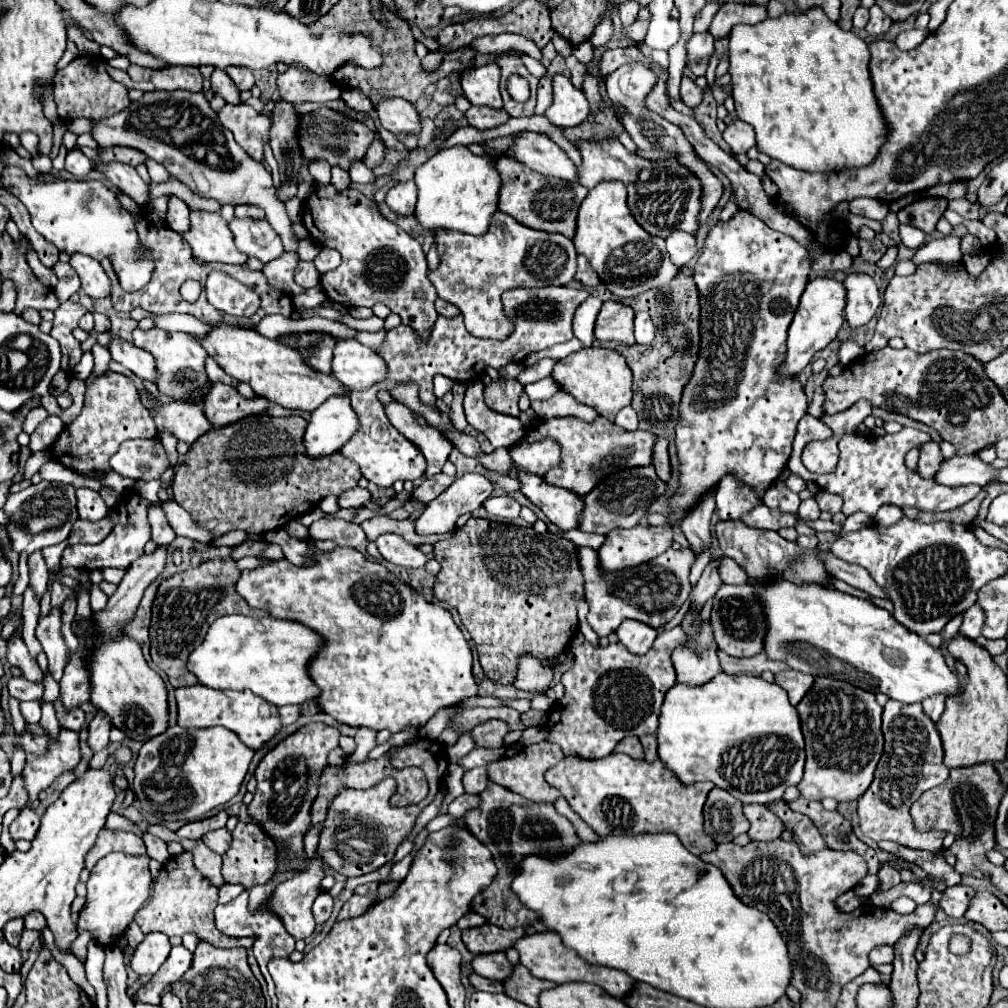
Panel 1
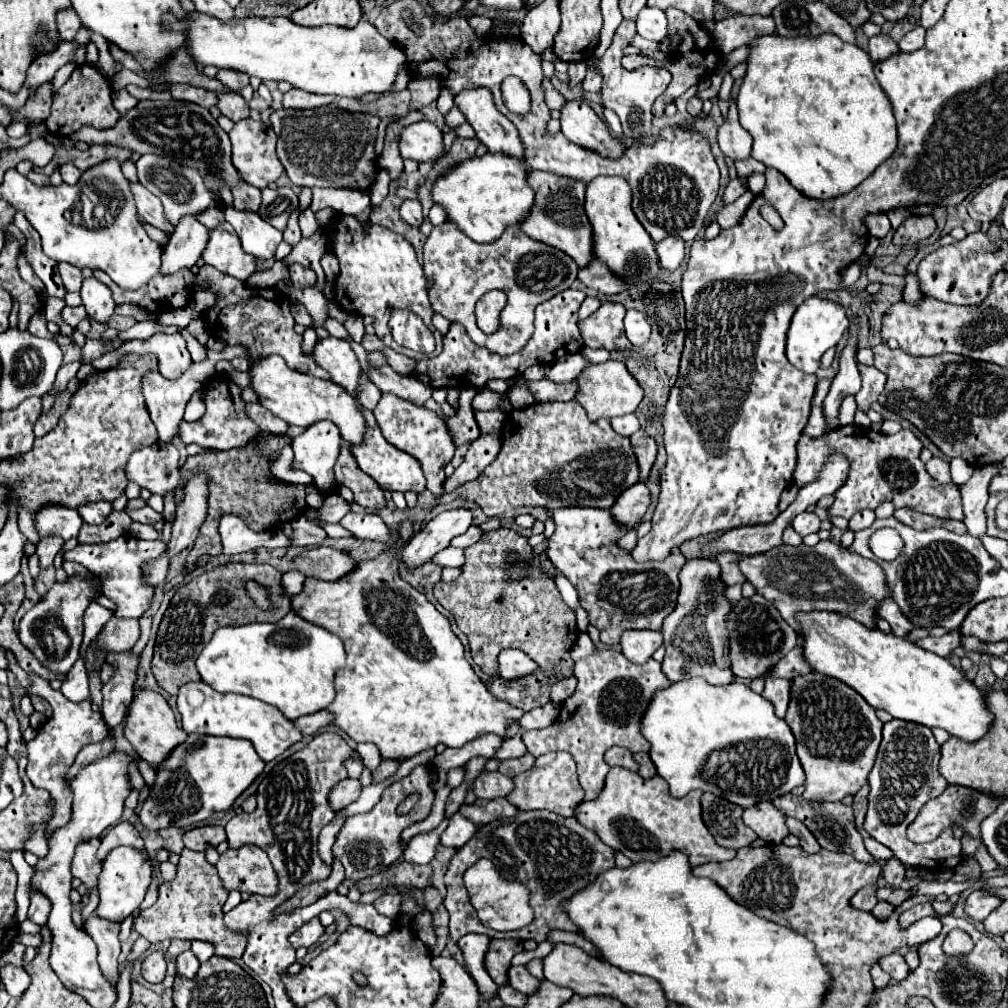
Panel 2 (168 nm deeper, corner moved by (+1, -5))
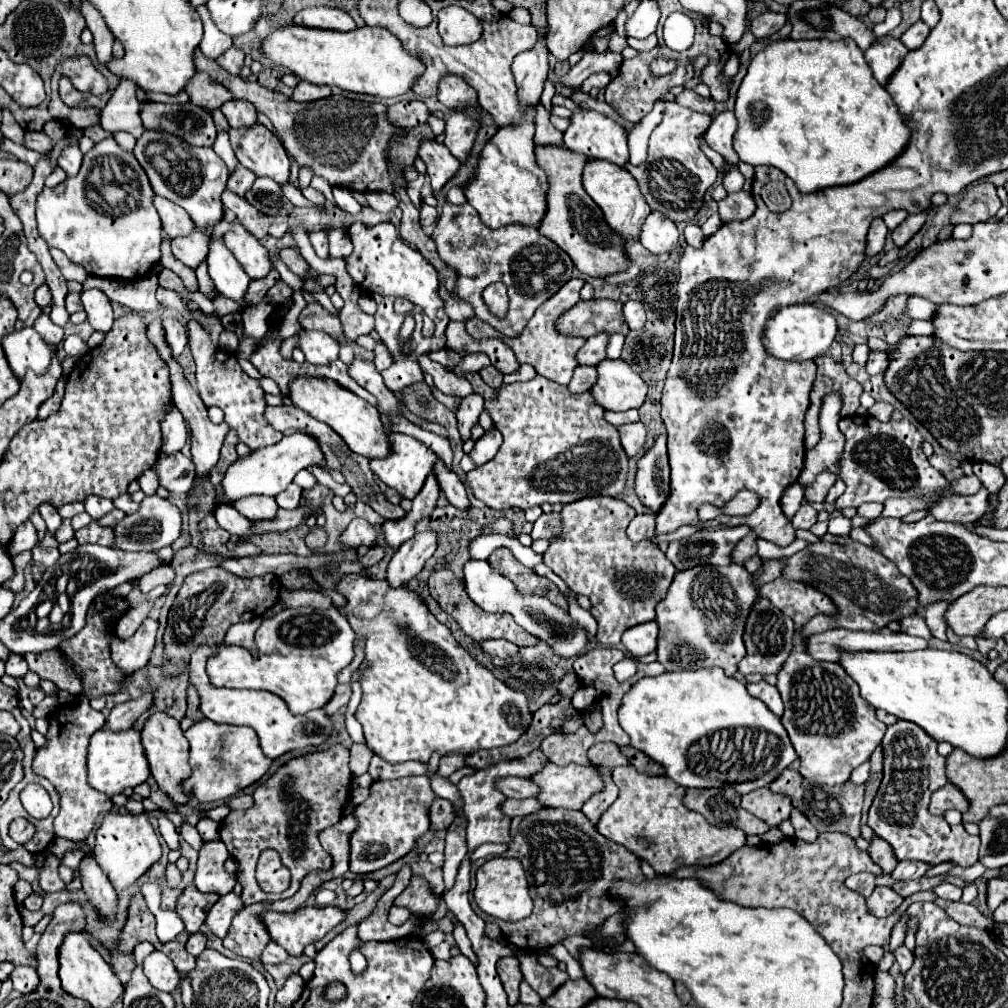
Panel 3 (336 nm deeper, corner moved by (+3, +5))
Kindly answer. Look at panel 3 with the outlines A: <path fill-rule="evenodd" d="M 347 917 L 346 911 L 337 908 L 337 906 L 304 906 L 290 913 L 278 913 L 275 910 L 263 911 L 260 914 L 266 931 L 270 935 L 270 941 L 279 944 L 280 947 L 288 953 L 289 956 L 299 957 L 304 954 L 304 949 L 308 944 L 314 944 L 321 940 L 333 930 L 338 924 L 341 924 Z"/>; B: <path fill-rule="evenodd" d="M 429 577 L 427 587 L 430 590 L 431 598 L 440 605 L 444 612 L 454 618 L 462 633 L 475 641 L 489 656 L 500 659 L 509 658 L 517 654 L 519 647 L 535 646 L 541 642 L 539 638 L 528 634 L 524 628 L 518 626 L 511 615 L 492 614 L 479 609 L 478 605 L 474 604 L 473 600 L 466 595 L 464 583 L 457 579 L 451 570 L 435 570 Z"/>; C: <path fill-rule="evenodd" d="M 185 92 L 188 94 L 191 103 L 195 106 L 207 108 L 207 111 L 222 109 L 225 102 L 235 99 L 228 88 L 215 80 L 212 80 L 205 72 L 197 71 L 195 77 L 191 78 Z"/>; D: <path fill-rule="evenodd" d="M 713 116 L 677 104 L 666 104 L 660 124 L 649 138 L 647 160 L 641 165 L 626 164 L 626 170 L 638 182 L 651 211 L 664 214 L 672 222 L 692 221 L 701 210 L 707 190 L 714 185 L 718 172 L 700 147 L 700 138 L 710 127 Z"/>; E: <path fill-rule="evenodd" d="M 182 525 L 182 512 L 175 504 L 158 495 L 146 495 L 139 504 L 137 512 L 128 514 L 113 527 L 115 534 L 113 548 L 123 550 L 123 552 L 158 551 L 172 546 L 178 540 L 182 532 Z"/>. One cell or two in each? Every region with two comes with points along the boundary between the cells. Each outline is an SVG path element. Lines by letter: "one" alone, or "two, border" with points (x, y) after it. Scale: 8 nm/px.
A: one
B: two, border (477, 643), (484, 639), (502, 638), (511, 641), (518, 647)
C: one
D: one
E: one

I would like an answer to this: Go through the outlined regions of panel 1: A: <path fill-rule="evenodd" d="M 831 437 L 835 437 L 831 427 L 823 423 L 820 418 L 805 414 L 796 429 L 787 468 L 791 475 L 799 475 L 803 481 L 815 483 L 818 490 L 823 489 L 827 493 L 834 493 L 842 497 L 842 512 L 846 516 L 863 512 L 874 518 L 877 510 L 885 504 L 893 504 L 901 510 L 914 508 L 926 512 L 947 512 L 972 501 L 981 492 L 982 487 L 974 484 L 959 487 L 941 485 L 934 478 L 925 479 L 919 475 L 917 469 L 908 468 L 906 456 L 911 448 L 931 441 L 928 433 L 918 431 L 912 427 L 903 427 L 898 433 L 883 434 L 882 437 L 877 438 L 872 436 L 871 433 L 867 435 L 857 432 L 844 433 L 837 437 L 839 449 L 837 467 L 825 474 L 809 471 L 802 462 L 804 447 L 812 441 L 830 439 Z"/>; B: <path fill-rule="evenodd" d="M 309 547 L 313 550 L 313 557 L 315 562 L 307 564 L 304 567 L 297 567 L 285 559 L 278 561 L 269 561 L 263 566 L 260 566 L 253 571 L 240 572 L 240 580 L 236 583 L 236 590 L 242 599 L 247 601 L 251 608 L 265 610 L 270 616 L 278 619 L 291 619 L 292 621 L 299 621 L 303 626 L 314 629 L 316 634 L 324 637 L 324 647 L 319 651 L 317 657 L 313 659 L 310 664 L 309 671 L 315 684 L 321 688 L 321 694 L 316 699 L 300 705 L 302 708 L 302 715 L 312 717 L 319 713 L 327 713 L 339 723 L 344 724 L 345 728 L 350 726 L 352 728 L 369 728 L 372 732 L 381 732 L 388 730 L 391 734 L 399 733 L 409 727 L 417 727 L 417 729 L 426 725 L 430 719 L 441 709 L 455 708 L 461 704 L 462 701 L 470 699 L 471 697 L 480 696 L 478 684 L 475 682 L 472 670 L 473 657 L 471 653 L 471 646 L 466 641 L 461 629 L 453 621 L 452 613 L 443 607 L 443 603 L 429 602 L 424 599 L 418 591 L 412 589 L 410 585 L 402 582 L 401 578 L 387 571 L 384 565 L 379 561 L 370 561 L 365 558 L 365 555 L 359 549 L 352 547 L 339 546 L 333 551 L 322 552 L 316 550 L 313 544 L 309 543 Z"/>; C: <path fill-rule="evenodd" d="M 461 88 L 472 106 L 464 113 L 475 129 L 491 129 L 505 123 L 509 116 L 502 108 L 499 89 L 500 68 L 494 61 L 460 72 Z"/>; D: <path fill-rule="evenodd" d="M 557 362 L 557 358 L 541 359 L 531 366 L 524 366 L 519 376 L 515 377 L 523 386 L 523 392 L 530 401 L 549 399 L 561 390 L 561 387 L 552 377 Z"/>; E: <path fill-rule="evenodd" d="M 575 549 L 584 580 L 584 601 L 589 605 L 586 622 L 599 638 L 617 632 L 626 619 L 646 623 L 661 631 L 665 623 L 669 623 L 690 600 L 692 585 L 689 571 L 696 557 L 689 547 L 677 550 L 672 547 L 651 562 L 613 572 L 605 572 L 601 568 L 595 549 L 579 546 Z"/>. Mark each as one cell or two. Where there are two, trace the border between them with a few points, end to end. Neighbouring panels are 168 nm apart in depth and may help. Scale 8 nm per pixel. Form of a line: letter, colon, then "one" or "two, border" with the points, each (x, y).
A: one
B: one
C: two, border (472, 106), (488, 106), (496, 110), (502, 108)
D: two, border (551, 376), (540, 378), (523, 386)
E: one

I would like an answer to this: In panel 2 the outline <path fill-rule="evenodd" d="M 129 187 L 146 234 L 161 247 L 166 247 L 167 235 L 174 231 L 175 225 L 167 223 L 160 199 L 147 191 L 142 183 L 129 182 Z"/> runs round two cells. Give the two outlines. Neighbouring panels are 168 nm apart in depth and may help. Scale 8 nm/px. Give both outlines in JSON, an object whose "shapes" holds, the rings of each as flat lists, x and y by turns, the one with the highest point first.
{"shapes":[[[129,182,129,187,141,221,163,230,166,235,172,233,175,225,167,223,160,199,147,191,142,183]],[[141,221,141,224,151,240,155,240,158,244,161,244,161,247,166,247,168,238,163,230,160,230,144,221]]]}

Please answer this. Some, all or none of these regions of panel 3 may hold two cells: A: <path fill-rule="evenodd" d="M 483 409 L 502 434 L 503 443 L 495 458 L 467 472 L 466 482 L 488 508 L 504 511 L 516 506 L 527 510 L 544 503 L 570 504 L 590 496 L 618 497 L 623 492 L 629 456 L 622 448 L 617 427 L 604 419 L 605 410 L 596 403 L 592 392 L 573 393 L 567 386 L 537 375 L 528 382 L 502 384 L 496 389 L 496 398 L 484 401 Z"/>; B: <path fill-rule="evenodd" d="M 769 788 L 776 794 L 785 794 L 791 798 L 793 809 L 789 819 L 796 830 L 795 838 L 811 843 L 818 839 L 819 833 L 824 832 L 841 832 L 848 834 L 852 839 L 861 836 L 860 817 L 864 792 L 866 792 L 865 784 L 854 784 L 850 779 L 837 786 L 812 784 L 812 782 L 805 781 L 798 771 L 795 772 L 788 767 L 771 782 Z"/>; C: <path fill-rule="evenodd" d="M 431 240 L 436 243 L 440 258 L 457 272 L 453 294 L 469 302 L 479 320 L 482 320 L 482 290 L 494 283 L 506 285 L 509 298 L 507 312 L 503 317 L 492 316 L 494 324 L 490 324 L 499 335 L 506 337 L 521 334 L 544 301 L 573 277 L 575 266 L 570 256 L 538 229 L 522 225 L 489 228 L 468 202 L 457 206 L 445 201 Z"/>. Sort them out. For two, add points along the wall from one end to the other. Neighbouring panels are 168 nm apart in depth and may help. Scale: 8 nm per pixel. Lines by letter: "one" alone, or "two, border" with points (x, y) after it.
A: one
B: two, border (793, 807), (799, 809), (819, 832)
C: one

